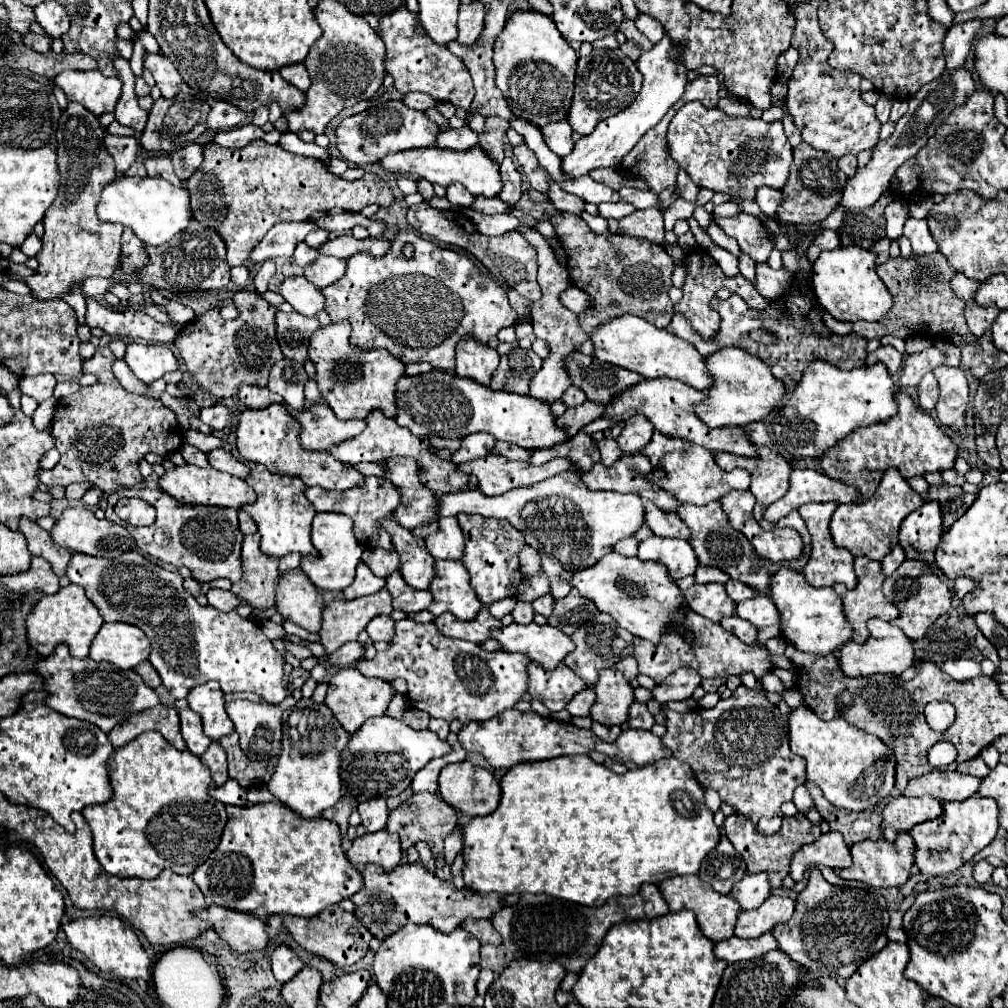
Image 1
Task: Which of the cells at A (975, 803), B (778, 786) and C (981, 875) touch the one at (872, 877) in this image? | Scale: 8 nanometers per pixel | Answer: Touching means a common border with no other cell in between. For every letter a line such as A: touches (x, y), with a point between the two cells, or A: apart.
A: touches (915, 848)
B: apart
C: apart

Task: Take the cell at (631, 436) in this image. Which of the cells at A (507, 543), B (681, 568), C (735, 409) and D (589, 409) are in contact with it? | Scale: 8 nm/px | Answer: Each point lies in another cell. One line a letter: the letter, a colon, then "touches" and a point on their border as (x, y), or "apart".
A: apart
B: apart
C: apart
D: apart

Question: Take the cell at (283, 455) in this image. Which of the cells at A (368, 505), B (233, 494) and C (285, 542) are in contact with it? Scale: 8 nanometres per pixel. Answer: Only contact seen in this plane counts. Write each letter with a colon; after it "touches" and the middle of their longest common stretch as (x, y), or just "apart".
A: touches (336, 490)
B: apart
C: touches (280, 473)

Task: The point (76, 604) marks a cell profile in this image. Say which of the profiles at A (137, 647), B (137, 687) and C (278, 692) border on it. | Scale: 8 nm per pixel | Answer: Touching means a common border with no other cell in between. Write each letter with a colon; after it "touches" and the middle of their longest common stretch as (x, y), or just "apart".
A: touches (93, 638)
B: touches (69, 651)
C: touches (89, 600)

